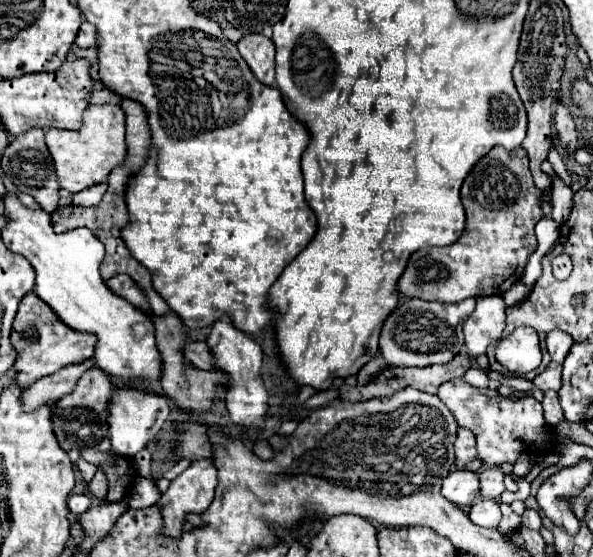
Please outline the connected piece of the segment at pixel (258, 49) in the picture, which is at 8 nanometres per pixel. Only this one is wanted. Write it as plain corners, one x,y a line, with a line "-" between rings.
262,33
244,35
238,41
238,51
248,63
254,77
264,85
274,85
274,43

